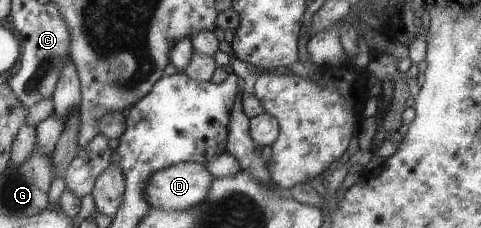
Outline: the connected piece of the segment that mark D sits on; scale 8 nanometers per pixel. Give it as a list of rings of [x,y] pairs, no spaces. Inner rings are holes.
[[[191,161],[171,164],[157,170],[145,184],[143,194],[151,209],[179,212],[189,210],[201,200],[211,186],[213,177],[205,166]]]

